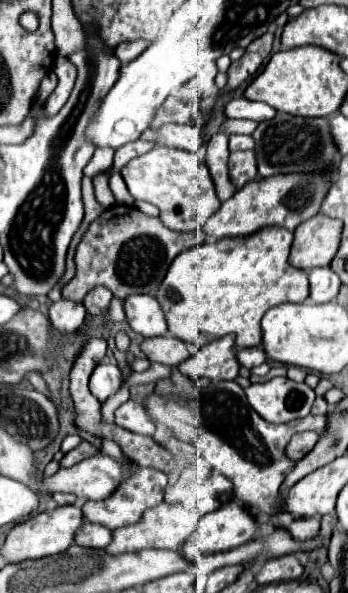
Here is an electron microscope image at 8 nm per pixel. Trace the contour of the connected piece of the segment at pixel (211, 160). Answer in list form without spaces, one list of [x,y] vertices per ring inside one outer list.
[[[215,133],[207,143],[207,155],[205,155],[205,163],[213,179],[219,201],[227,201],[227,197],[235,193],[235,187],[227,175],[227,159],[229,159],[227,145],[229,145],[229,137],[225,133]]]

